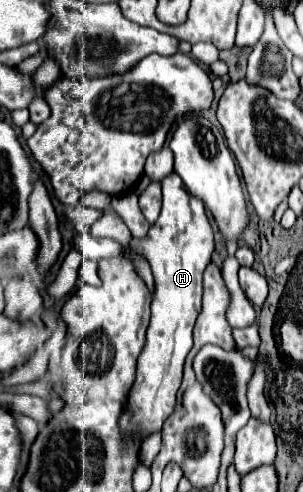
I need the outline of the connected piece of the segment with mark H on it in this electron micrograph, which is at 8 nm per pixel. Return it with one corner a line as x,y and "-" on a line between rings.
171,172
169,176
165,176
161,180
161,188
163,188
161,214
159,214
157,222
151,226
147,238
141,240
141,250
145,252
141,256
147,258
147,262
151,264
153,276
155,276
155,294
153,294
153,302
151,302
151,324
147,330
147,342
145,342
145,348
137,362
137,378
135,378
135,384
129,394
127,410
119,420
119,426
127,434
129,432
153,434
153,432
161,430
163,422
171,416
171,412
175,408
175,396
177,396
181,376
183,376
183,362
185,362
187,352
191,350
191,344
193,344
191,332
193,332
193,326
195,326
195,320
197,320
199,308
201,308
203,268
207,268
207,264
211,262
211,252
213,252
213,230
207,220
203,202
195,200
195,196
191,196
191,192
187,192
187,188
183,188
183,180
179,180
179,176
175,172

